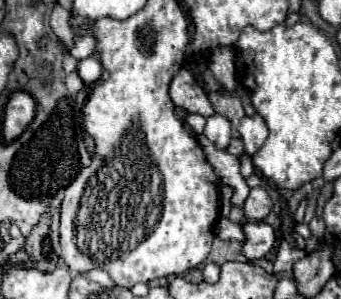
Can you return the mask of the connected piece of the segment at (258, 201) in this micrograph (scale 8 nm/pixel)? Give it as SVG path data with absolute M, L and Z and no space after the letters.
M253 187L245 205L243 205L245 217L255 219L255 221L263 221L271 213L271 209L273 209L273 201L271 201L269 193L263 187Z

